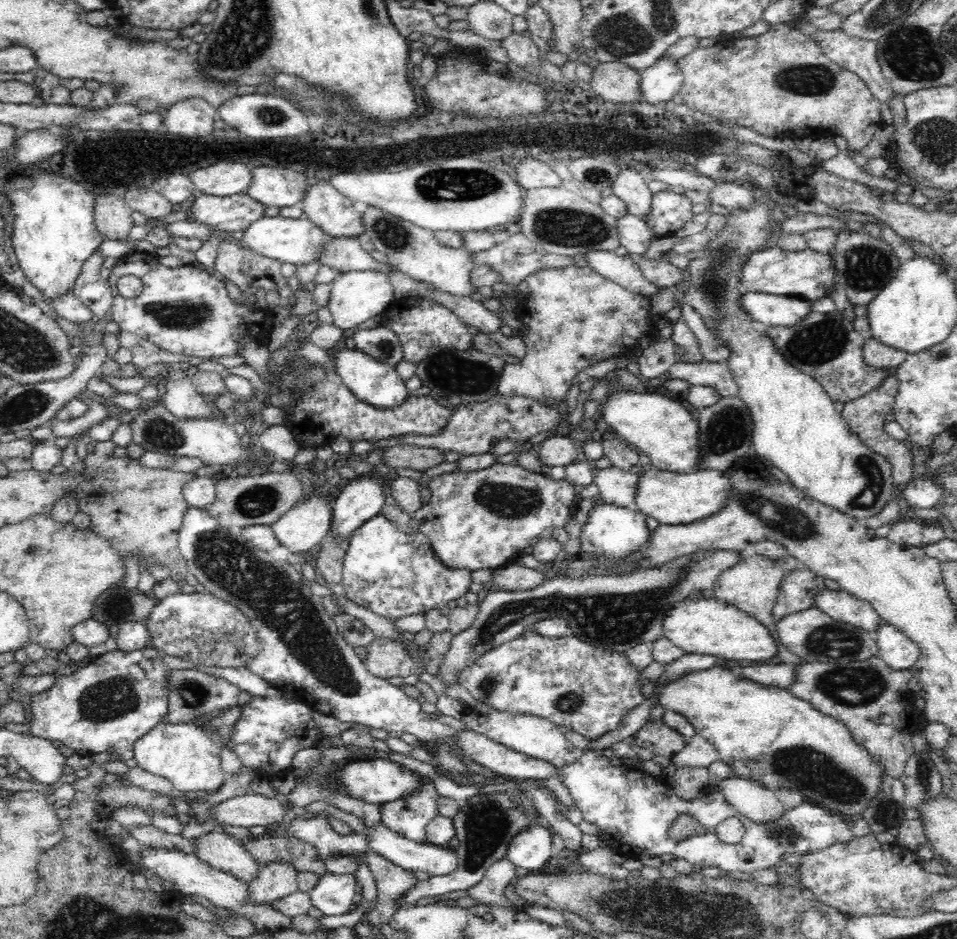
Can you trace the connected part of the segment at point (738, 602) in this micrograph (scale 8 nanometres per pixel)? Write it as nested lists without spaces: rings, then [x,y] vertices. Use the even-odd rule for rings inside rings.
[[[753,551],[747,552],[738,564],[723,570],[717,576],[716,582],[713,584],[714,599],[741,609],[742,612],[746,612],[766,628],[770,628],[770,632],[774,636],[778,636],[777,623],[773,620],[775,616],[773,609],[777,604],[783,576],[786,576],[787,573],[777,564],[777,561],[770,560],[770,558]]]

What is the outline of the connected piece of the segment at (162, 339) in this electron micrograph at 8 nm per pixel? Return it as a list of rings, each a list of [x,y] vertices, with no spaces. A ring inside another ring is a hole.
[[[134,251],[134,253],[129,252],[118,258],[116,266],[111,269],[112,273],[107,279],[113,294],[112,320],[119,325],[121,330],[138,335],[162,350],[174,354],[186,354],[186,359],[189,356],[196,356],[196,358],[202,358],[202,361],[222,358],[222,356],[230,356],[230,354],[240,354],[244,340],[258,340],[258,344],[267,343],[270,330],[272,330],[271,325],[273,325],[271,312],[250,310],[242,304],[234,303],[226,291],[225,283],[220,278],[214,278],[213,275],[198,270],[192,264],[179,264],[176,266],[177,268],[167,268],[156,262],[156,258],[152,258],[152,256],[150,256],[150,262],[140,260],[140,256],[142,253]],[[123,276],[135,276],[142,281],[143,290],[140,295],[135,298],[125,298],[118,293],[116,282]]]

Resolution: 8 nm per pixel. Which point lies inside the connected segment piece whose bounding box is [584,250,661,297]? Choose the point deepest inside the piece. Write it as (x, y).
(622, 269)

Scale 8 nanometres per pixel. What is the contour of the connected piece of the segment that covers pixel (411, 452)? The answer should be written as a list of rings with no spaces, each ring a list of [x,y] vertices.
[[[398,444],[384,452],[385,464],[393,468],[412,469],[425,472],[444,463],[445,451],[438,448],[426,448],[414,445]]]

